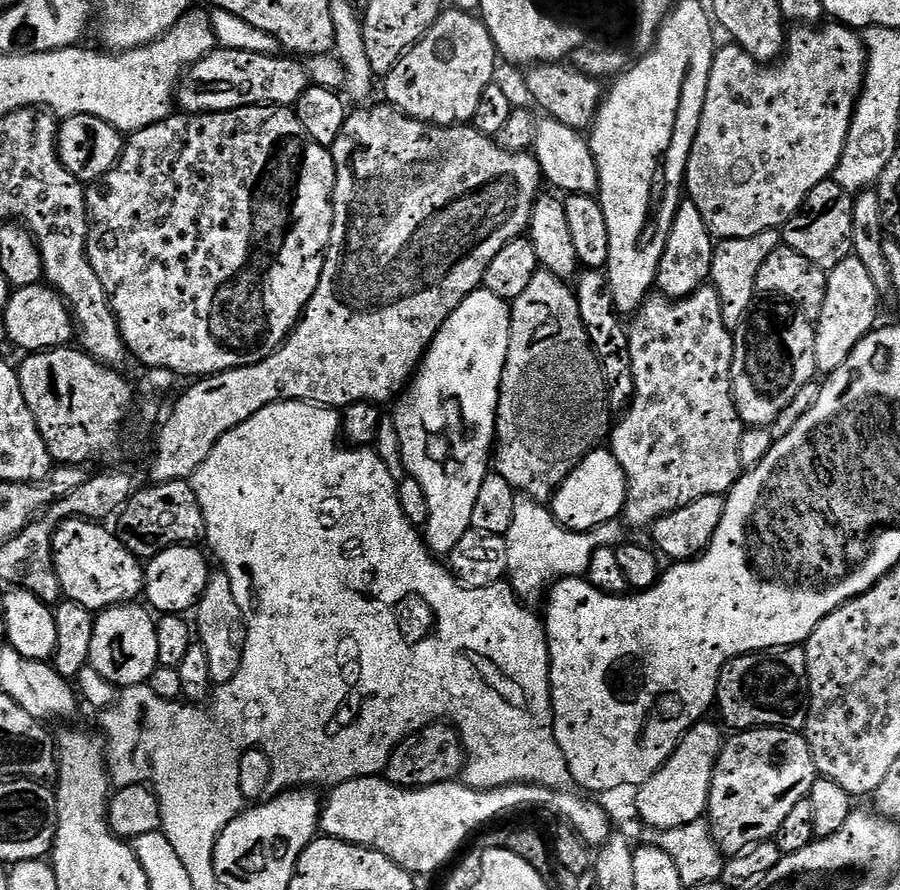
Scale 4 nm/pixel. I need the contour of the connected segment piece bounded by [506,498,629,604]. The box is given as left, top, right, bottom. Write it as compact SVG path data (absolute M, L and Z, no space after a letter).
M527 498L517 499L514 522L510 522L506 537L508 576L516 587L517 594L528 604L536 604L539 600L541 603L556 581L569 576L583 577L590 566L594 550L616 548L629 539L629 529L624 529L620 523L619 519L615 519L597 526L592 531L567 531L543 503Z

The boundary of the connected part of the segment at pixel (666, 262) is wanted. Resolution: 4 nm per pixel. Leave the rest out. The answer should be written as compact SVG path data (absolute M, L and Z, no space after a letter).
M690 198L681 199L680 209L676 211L676 217L670 226L670 234L666 238L666 250L662 254L662 262L658 266L655 287L659 295L668 296L672 300L684 300L698 289L705 287L712 274L713 251L714 237L709 232L706 222L702 222L698 206L694 206Z

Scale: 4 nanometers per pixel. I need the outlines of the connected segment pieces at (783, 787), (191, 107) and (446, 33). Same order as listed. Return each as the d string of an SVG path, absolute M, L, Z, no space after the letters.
M754 728L740 730L723 741L720 757L714 766L706 821L716 845L724 854L735 854L752 848L764 840L771 840L782 826L790 810L808 798L808 792L818 779L816 763L808 741L799 731L786 728Z
M218 46L181 76L175 103L179 107L181 104L184 107L181 109L188 114L225 112L255 104L276 104L279 108L292 108L310 86L310 73L299 59L279 55L267 56L264 52Z
M444 10L433 26L416 44L411 45L408 51L401 57L392 70L388 73L386 79L382 84L382 92L386 95L387 103L391 104L393 108L397 108L399 112L404 112L410 118L415 120L421 120L423 124L442 124L445 126L451 126L453 124L467 125L469 122L475 121L476 111L478 110L478 102L482 102L482 94L486 90L486 86L493 83L494 77L492 76L496 72L496 60L498 61L498 53L494 42L490 38L490 34L486 30L483 19L479 15L471 12L462 12L459 10Z

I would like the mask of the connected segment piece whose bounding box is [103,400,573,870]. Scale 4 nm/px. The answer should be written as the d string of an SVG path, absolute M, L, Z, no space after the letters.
M281 400L279 404L266 406L217 442L206 462L202 462L202 466L198 466L191 476L190 483L206 518L206 544L227 556L222 571L230 578L230 586L236 589L235 597L244 615L244 625L248 627L242 666L230 682L215 689L211 701L212 716L208 716L204 706L158 698L158 694L147 686L123 689L117 695L116 703L103 713L104 732L108 735L106 763L111 783L121 784L124 788L131 784L152 784L151 791L160 806L161 829L188 869L212 868L217 838L235 816L245 811L246 801L238 786L238 766L245 750L261 748L267 754L272 764L271 791L279 794L316 786L312 784L335 786L363 776L380 776L392 751L407 736L428 724L447 722L459 732L464 744L466 763L462 780L469 788L485 792L511 784L538 784L542 788L564 790L573 783L566 758L556 741L556 732L552 729L552 677L548 674L548 634L544 631L543 619L520 605L515 590L508 582L485 588L468 588L460 583L429 552L417 525L410 523L406 514L402 514L400 489L378 452L368 446L344 446L340 449L340 444L341 413L335 408L303 404L301 400Z

